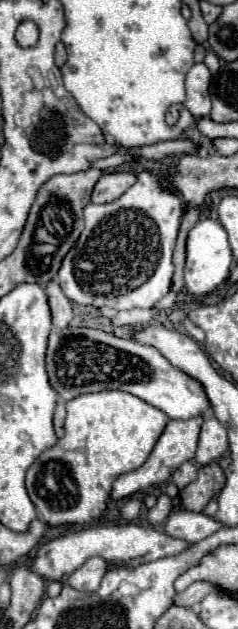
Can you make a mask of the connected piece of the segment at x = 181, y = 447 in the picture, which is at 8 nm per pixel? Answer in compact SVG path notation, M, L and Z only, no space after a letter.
M203 416L199 418L189 418L189 420L169 420L161 438L157 440L153 452L149 454L147 462L137 468L137 470L131 470L123 476L119 476L113 484L113 492L111 492L111 498L113 500L119 500L119 498L125 498L125 496L133 496L135 492L143 490L143 488L149 488L151 484L155 482L165 482L169 480L169 476L187 460L193 460L195 458L195 450L197 450L197 442L199 442L199 430L201 430L201 424L203 424Z

